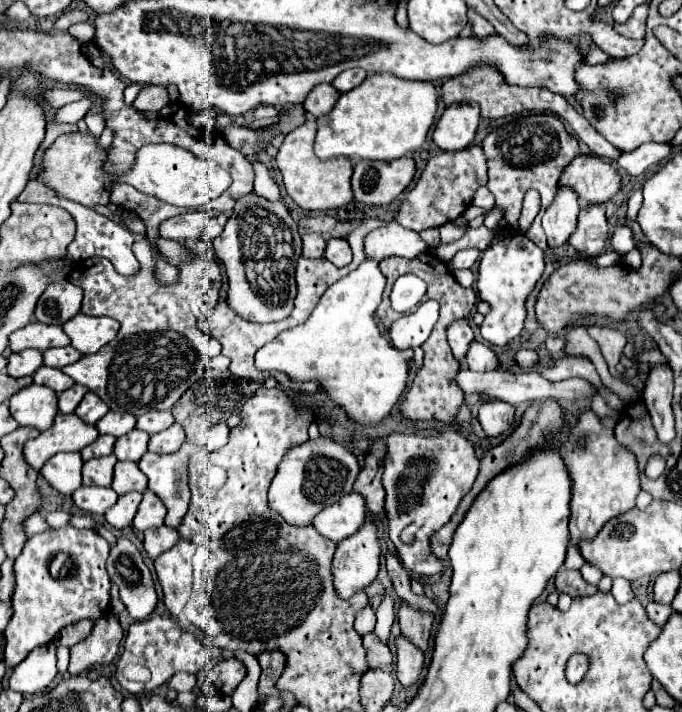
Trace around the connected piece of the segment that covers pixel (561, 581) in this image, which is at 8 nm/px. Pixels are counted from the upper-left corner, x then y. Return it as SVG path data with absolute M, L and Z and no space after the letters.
M561 567L555 575L555 587L559 593L567 593L569 597L585 597L585 595L595 595L597 585L587 583L579 571L571 571Z

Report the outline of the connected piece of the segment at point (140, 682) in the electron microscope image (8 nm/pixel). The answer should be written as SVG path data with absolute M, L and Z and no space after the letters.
M153 615L145 621L135 621L125 637L123 655L117 663L117 679L129 693L149 693L177 671L199 673L211 665L207 655L207 645L193 633L183 631L171 617Z

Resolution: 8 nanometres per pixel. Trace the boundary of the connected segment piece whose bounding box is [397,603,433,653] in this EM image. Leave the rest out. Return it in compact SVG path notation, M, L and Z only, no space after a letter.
M401 603L397 617L399 617L403 637L407 637L415 647L419 647L425 653L427 647L429 647L429 633L431 633L431 627L433 627L433 615L415 613L415 609Z

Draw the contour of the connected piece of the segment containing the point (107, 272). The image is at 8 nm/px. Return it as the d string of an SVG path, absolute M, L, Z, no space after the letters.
M137 239L132 250L138 254L138 260L142 260L141 269L135 275L117 273L111 261L103 257L85 259L73 265L69 281L79 285L85 293L81 313L109 315L121 323L121 329L111 343L63 367L63 373L73 377L75 383L89 387L111 411L139 417L151 409L171 409L179 397L205 375L209 361L221 353L221 345L199 331L191 311L196 297L221 288L221 269L211 251L195 253L193 261L179 267L179 283L161 287L149 271L149 263L155 263L155 251L149 241Z

